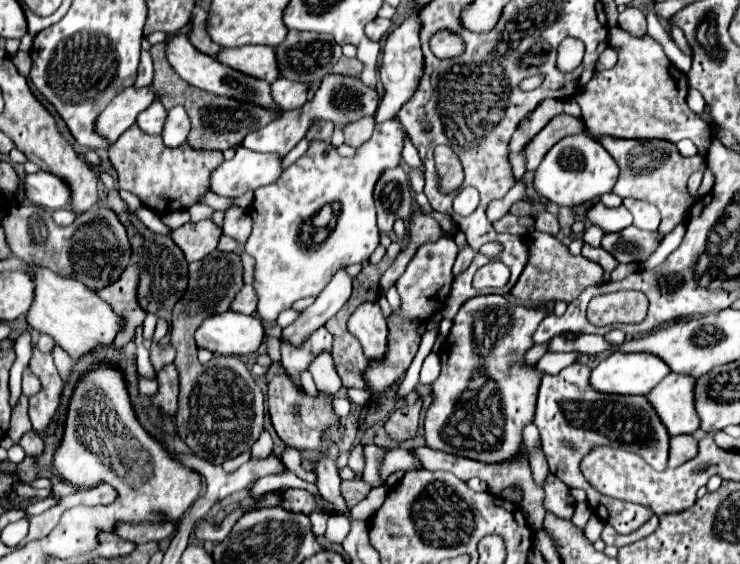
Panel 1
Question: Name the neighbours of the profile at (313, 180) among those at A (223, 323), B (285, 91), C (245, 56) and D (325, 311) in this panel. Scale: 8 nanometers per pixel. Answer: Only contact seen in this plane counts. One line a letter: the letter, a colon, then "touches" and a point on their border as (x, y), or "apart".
A: touches (260, 319)
B: apart
C: apart
D: touches (329, 280)

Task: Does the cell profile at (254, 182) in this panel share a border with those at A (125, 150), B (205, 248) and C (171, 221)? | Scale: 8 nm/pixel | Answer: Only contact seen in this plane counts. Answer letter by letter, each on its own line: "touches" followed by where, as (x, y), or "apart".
A: touches (211, 172)
B: apart
C: apart

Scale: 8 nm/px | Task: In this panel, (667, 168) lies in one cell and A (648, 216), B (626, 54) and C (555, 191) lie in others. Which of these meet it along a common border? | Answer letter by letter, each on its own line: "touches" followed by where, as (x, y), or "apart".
A: touches (649, 203)
B: touches (639, 139)
C: touches (614, 160)

